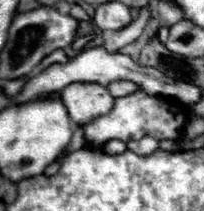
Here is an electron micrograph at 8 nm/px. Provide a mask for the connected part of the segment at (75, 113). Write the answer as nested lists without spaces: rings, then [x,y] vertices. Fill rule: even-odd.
[[[71,83],[61,91],[61,99],[69,117],[79,125],[89,125],[93,119],[113,109],[113,97],[107,87],[97,83]]]

